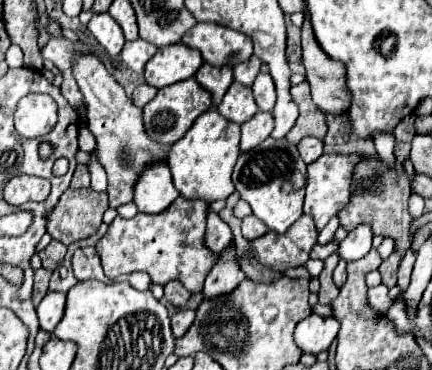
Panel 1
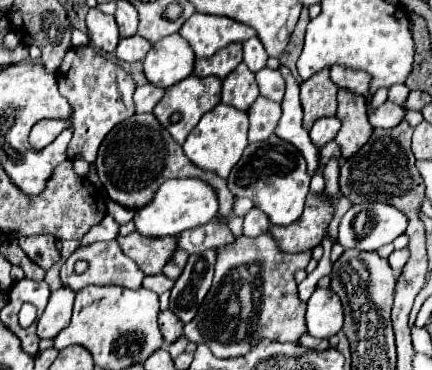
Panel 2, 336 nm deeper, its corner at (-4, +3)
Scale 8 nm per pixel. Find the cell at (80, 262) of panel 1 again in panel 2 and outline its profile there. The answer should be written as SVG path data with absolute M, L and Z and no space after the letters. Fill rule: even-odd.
M109 240L109 242L93 242L93 244L87 244L87 246L79 246L63 264L61 268L61 280L65 286L69 286L71 290L81 290L89 284L117 284L117 286L123 286L123 288L141 288L141 282L143 282L145 274L141 272L141 268L137 268L137 264L133 260L129 260L117 240ZM77 260L87 260L89 262L89 270L85 274L75 274L73 270L73 264Z

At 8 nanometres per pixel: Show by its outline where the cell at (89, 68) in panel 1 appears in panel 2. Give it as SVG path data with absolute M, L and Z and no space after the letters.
M133 114L129 120L113 128L101 142L95 166L109 198L125 208L137 210L145 206L153 198L155 190L167 180L167 176L195 176L215 188L215 194L219 196L219 218L227 220L233 214L235 196L229 192L227 182L217 174L205 172L189 162L189 158L183 154L183 148L169 136L169 132L153 114Z

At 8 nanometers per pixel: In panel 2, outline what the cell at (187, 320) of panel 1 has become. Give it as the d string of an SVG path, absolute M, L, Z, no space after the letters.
M171 310L159 314L159 328L167 344L173 344L179 336L183 336L183 322Z

